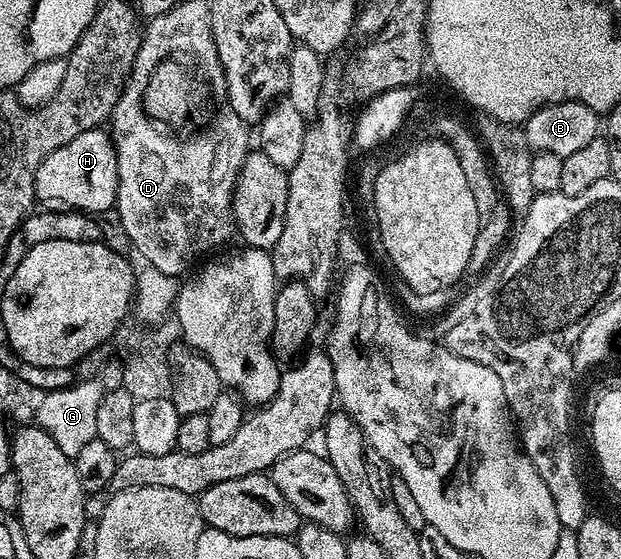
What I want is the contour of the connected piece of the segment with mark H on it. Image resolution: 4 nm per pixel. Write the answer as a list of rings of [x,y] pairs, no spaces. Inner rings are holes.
[[[104,127],[88,128],[79,138],[71,138],[67,146],[43,158],[35,174],[35,197],[38,201],[50,200],[50,205],[62,209],[98,214],[116,205],[118,182],[117,155],[110,133]]]

